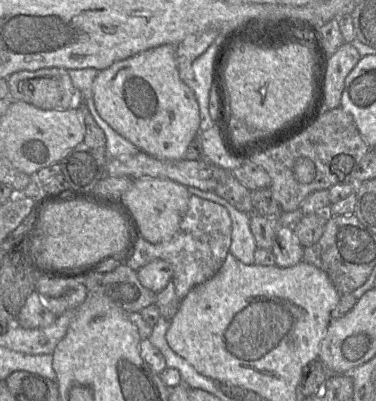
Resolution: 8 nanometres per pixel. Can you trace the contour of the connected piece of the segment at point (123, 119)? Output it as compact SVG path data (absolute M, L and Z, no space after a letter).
M161 45L113 63L98 73L91 89L98 114L114 131L140 151L163 160L185 159L190 143L200 131L199 106L193 91L179 77L176 46Z

